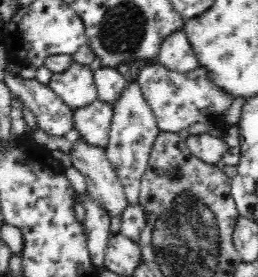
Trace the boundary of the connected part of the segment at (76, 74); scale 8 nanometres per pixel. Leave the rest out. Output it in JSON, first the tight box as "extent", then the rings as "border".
{"extent":[45,62,97,111],"border":[[[74,62],[64,72],[52,73],[45,85],[73,111],[97,99],[93,71],[88,65]]]}

